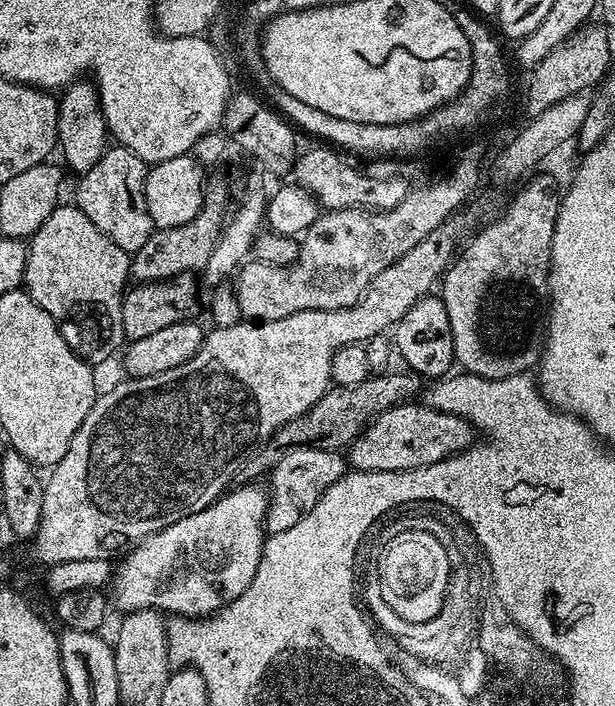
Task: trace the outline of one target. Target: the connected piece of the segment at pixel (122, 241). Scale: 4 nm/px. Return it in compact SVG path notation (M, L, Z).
M112 146L89 172L77 179L80 181L76 184L75 207L80 208L82 214L86 214L86 218L110 238L110 242L122 246L122 250L129 254L142 250L146 238L150 238L154 231L144 193L148 169L149 165L138 158L138 154L128 148Z

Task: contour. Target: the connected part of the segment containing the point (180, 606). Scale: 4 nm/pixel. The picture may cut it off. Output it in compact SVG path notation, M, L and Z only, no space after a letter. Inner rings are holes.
M233 487L231 490L225 491L224 495L221 496L219 500L216 500L208 508L204 508L198 514L190 514L186 518L182 518L178 522L174 522L170 526L166 526L162 530L158 530L157 532L155 532L153 536L148 536L145 538L145 540L139 541L139 543L137 543L135 547L133 547L136 549L134 549L133 552L130 553L129 556L126 557L125 560L122 561L120 565L118 563L115 565L115 568L112 574L112 579L110 581L110 589L112 588L112 596L113 596L113 597L111 596L111 599L114 601L114 604L115 604L114 599L116 599L117 606L120 608L124 608L123 610L135 610L138 608L155 608L159 610L161 613L171 614L173 617L176 617L176 618L203 618L205 616L212 615L212 613L214 612L219 612L221 608L226 608L228 607L229 604L233 604L234 601L238 597L240 597L241 594L243 594L246 589L248 589L248 587L250 586L250 582L254 578L254 574L256 573L256 571L258 570L258 566L260 565L260 556L261 554L263 554L264 549L266 547L266 535L264 536L264 511L267 513L270 508L270 500L269 500L269 497L266 495L265 489L263 492L263 490L260 488L236 488L236 489L235 488L236 487Z

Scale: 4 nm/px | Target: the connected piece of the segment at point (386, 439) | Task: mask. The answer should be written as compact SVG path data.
M405 402L379 412L346 449L346 460L357 472L409 472L442 462L472 447L474 429L469 420L430 408L423 402Z

